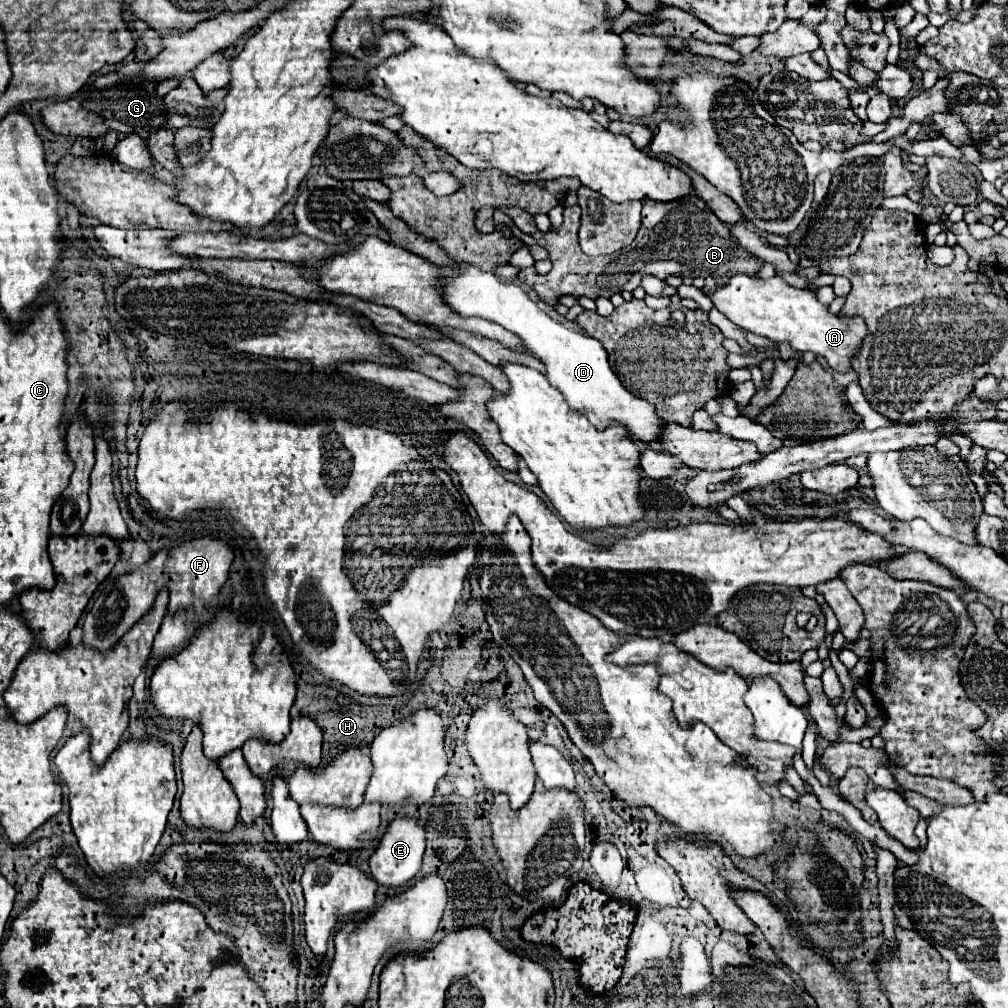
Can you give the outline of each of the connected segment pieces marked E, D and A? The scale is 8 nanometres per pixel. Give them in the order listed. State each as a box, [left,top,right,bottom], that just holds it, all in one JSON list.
[[370,817,426,887],[444,265,666,445],[710,275,866,373]]

